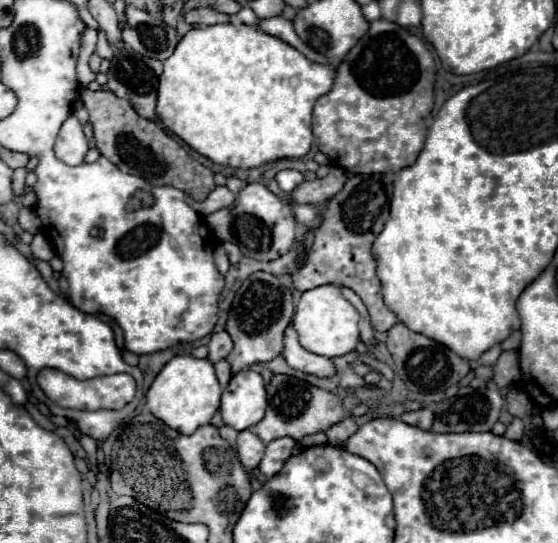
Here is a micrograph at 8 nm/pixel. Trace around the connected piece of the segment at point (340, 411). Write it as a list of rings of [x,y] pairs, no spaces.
[[[274,375],[272,381],[268,383],[268,409],[264,419],[254,425],[254,433],[264,441],[270,443],[280,437],[292,437],[296,441],[302,441],[304,437],[318,433],[318,431],[328,431],[332,425],[340,423],[346,417],[342,401],[330,393],[322,391],[306,381],[300,381],[296,377],[288,375]]]

